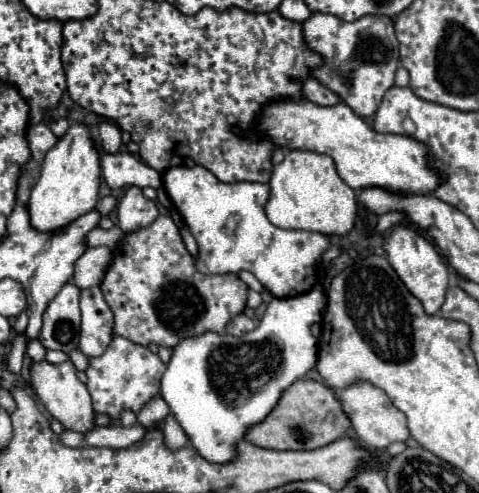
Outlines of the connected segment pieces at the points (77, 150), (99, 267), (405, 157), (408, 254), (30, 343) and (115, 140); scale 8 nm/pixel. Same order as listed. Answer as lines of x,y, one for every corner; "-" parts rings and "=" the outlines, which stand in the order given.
73,124
47,152
39,182
29,198
31,226
41,232
55,232
97,206
101,182
99,150
95,148
93,134
85,124
=
107,246
87,248
85,254
75,264
73,284
79,288
99,286
99,282
103,280
103,270
107,270
107,262
111,262
111,248
=
279,100
263,108
263,116
259,118
255,134
259,136
271,136
277,146
283,148
299,148
299,150
313,150
319,154
327,154
335,160
337,174
347,182
355,192
361,192
365,188
385,188
393,194
433,194
445,178
437,168
429,168
429,148
415,140
413,136
399,136
399,134
381,134
373,130
369,122
365,122
361,116
357,116
347,104
339,102
337,106
317,106
309,100
=
395,226
391,234
385,238
383,250
387,252
387,260
391,262
393,270
399,274
403,284
409,288
409,292
421,300
425,312
437,314
441,304
445,302
447,276
449,276
445,260
437,252
437,248
419,230
409,228
409,226
=
27,340
27,354
33,362
41,362
45,358
45,352
47,350
43,348
43,344
39,340
=
103,122
99,126
99,138
101,138
101,146
105,154
115,154
121,148
121,132
117,128
117,124
113,122

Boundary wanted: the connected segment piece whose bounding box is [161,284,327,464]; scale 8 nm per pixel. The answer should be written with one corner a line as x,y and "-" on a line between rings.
317,284
313,290
293,298
273,298
259,326
239,338
231,334
207,332
195,338
183,338
183,342
173,348
171,360
161,378
161,396
169,404
187,438
205,460
215,464
231,462
231,458
235,458
235,446
239,440
245,438
249,426
265,420
281,398
281,392
295,380
303,378
315,366
319,348
317,338
313,338
311,334
311,326
321,322
325,306
325,288

